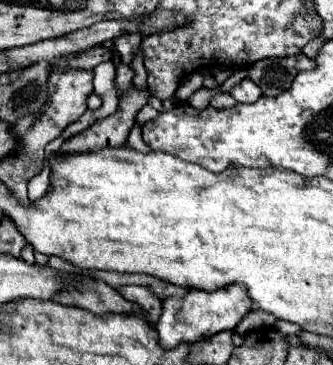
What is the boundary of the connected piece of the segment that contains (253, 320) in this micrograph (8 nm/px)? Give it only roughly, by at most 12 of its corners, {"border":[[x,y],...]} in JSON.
{"border":[[263,310],[249,312],[235,330],[249,330],[273,326],[275,316]]}

